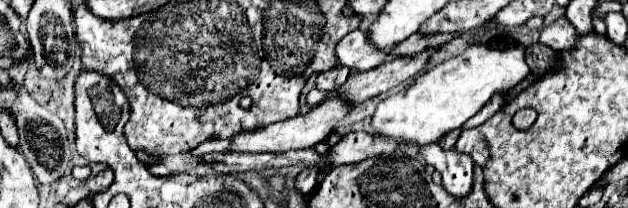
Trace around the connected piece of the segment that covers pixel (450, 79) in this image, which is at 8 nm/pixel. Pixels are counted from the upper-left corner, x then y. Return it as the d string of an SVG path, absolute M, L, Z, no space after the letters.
M473 44L457 58L445 60L421 74L405 90L379 102L373 114L373 128L377 134L395 136L407 144L433 144L445 132L461 128L471 116L475 116L493 94L505 96L515 88L527 74L529 66L525 62L525 46L515 44L509 48L491 48L487 44Z

